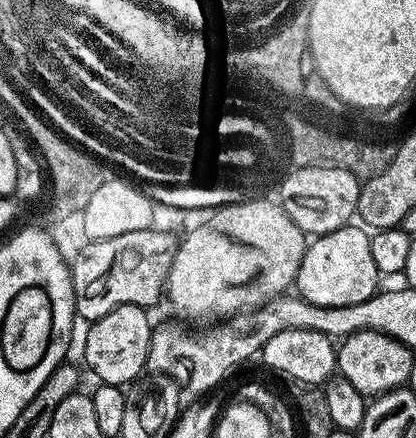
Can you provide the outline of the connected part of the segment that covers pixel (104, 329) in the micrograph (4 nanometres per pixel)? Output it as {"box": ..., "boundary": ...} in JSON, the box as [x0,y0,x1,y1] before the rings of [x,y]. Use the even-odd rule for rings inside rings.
{"box":[85,304,153,386],"boundary":[[[124,304],[103,318],[88,325],[89,333],[85,336],[85,360],[89,368],[102,384],[125,386],[149,364],[149,343],[153,337],[153,328],[149,324],[150,313],[134,304]]]}

